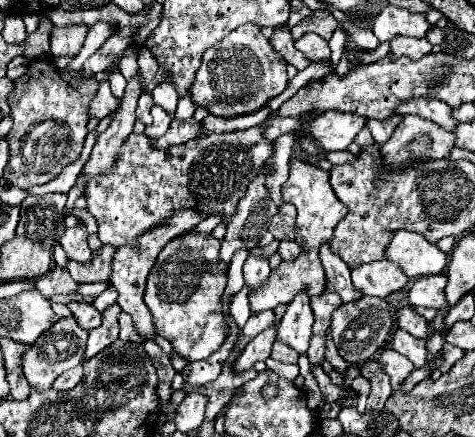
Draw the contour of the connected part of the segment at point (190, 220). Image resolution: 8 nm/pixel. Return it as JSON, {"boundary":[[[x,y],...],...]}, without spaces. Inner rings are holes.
{"boundary":[[[188,208],[188,210],[178,210],[172,214],[172,218],[168,218],[166,222],[154,226],[152,230],[148,230],[146,234],[138,236],[136,244],[124,244],[116,250],[114,258],[112,258],[112,276],[110,276],[110,284],[116,288],[118,298],[116,304],[128,312],[134,318],[134,324],[138,326],[138,332],[146,338],[152,338],[152,334],[156,332],[152,326],[152,318],[150,312],[146,310],[146,304],[142,302],[142,290],[146,288],[146,274],[150,272],[150,266],[154,266],[154,258],[158,256],[158,250],[162,250],[162,246],[166,246],[166,242],[170,242],[170,238],[176,238],[176,234],[184,234],[192,228],[196,228],[202,220],[206,218],[204,212],[196,210],[196,208]]]}

